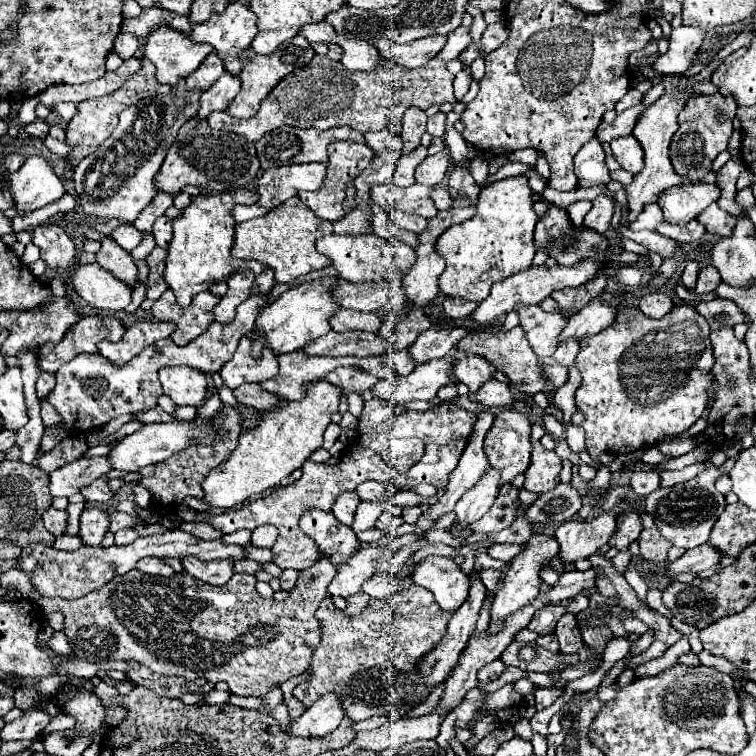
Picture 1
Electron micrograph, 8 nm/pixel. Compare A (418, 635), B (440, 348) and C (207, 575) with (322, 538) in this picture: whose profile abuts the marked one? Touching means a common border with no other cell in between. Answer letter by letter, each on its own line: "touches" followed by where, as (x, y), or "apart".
A: apart
B: apart
C: apart

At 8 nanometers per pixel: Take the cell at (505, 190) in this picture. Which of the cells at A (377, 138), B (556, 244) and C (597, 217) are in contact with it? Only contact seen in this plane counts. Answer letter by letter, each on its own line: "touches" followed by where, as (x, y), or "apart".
A: apart
B: touches (533, 235)
C: apart

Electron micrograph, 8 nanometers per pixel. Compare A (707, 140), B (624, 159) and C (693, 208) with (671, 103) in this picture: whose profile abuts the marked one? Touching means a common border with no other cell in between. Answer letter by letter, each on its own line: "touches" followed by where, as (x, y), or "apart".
A: touches (669, 148)
B: touches (642, 151)
C: touches (668, 188)

